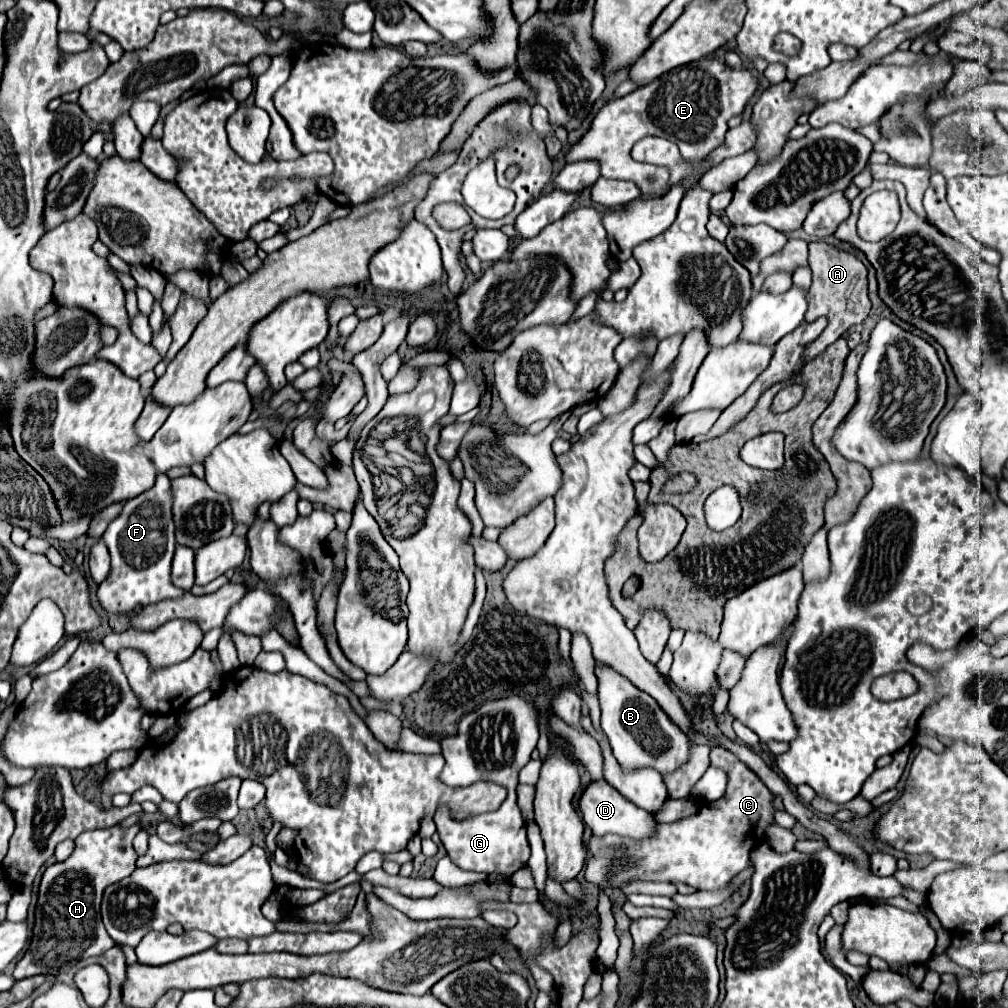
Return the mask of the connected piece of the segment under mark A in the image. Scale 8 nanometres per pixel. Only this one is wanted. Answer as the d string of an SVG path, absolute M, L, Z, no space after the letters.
M816 240L810 242L808 264L812 268L812 286L810 286L810 308L806 312L806 320L816 320L820 316L826 316L828 326L812 344L806 344L803 354L806 363L824 352L826 346L836 342L846 332L848 326L862 324L870 312L868 280L866 280L868 270L854 254L838 250L836 246L826 244L822 240Z

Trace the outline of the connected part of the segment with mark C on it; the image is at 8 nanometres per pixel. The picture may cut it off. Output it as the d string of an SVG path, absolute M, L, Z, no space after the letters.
M712 748L710 760L714 766L724 768L728 776L728 790L726 794L716 800L700 806L700 812L682 818L678 822L670 824L658 824L658 836L654 840L642 840L642 844L634 844L632 840L622 840L620 836L592 836L588 842L588 852L590 860L586 866L586 880L600 884L602 880L612 880L612 882L624 882L634 878L640 880L654 880L654 882L684 882L694 886L696 890L724 890L742 870L748 868L748 854L754 848L756 837L765 837L766 824L774 820L774 806L772 806L772 794L770 790L762 784L762 780L742 762L738 760L732 752L726 748Z

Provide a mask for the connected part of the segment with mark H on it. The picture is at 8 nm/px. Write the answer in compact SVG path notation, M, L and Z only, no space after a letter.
M118 824L112 828L96 828L82 832L76 838L76 848L72 856L44 870L38 892L32 938L28 950L14 966L16 980L36 974L58 976L60 972L66 972L76 960L98 956L106 952L106 948L114 946L100 920L100 900L106 886L134 872L138 854L132 848L132 840L136 834L138 824L130 828L122 828Z

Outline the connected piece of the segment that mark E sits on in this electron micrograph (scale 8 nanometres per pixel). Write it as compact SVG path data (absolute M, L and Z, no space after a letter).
M702 58L686 66L678 66L654 82L622 96L610 100L594 118L590 130L584 138L570 148L566 154L568 162L576 160L598 160L604 178L632 180L644 192L662 192L666 188L666 168L638 164L632 160L632 146L644 136L664 136L676 140L680 154L686 160L700 160L708 156L714 148L724 144L724 134L728 130L728 120L742 114L746 102L756 92L758 80L748 70L726 68L716 58Z

